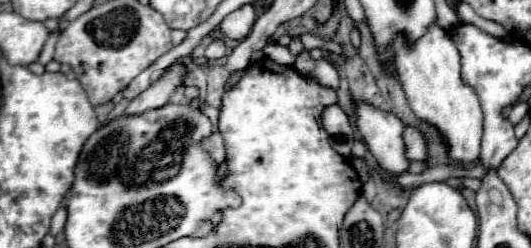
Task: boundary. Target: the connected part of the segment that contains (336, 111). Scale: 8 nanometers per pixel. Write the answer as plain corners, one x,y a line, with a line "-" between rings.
333,104
323,110
321,120
323,120
323,128
329,134
329,142
333,150
345,158
351,158
351,148
355,138
353,138
353,128
349,124
347,114
337,104

